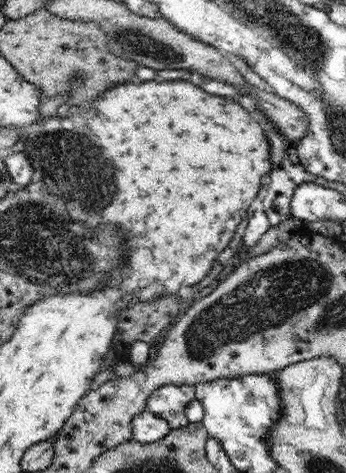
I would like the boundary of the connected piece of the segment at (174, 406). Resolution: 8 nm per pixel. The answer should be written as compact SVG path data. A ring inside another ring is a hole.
M167 384L152 392L146 409L163 418L171 429L176 429L188 425L184 409L195 398L195 385Z

